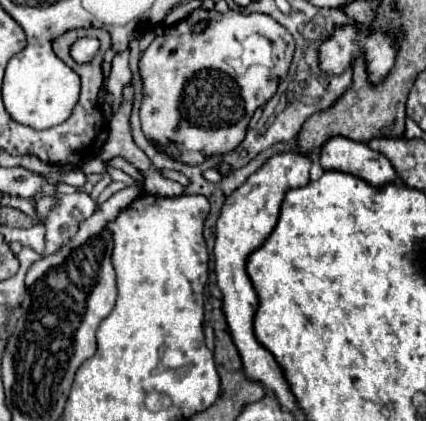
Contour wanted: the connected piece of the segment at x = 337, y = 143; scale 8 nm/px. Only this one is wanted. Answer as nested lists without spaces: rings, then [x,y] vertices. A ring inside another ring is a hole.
[[[334,136],[324,142],[320,152],[320,164],[324,170],[340,170],[354,174],[372,186],[382,186],[398,178],[390,160],[376,150],[370,150],[364,142]]]

